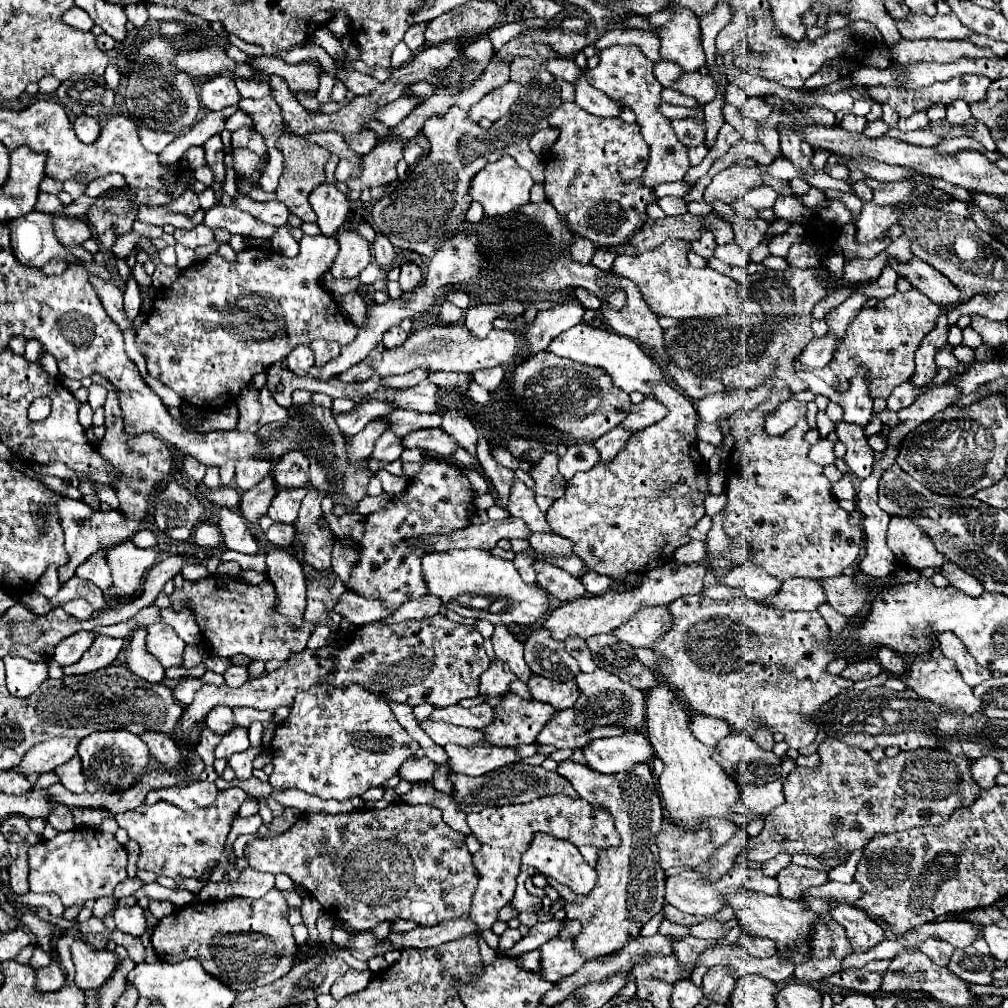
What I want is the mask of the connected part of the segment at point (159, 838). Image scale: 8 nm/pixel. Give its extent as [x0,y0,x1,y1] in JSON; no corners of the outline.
[116,787,248,879]

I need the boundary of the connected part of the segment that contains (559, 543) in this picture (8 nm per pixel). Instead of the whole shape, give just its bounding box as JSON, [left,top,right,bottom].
[528,533,574,557]

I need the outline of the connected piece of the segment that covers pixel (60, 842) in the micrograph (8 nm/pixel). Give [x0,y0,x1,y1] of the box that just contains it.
[28,827,126,909]

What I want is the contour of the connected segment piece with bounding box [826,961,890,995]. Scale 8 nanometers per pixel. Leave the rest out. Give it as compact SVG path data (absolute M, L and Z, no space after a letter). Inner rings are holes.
M876 961L868 963L868 967L862 967L860 971L840 971L826 981L832 985L846 987L850 991L864 991L868 995L878 995L882 987L882 977L888 971L890 961Z

